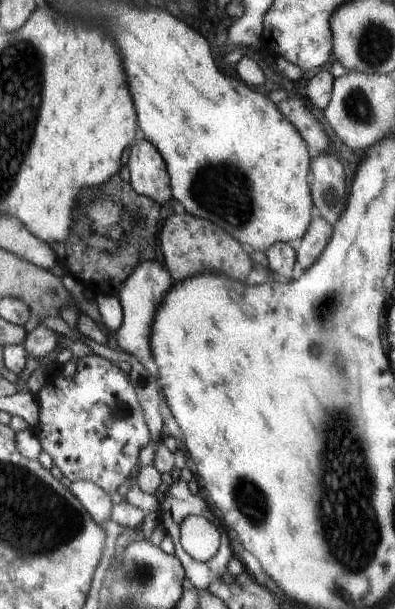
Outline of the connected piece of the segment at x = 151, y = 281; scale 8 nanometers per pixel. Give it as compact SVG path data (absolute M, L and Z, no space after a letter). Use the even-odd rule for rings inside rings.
M156 260L142 261L132 271L132 274L122 282L119 289L118 299L123 308L123 323L114 333L116 344L120 350L127 352L130 356L135 356L135 359L142 364L153 357L150 348L153 318L157 314L157 306L174 284L168 270L163 268L164 265L160 266Z

